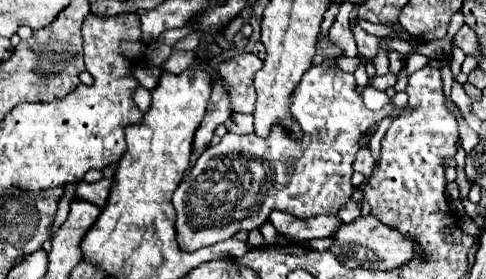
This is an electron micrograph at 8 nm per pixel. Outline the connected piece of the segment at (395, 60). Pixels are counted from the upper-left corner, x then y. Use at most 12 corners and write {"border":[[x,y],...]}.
{"border":[[396,51],[388,53],[389,71],[397,74],[406,57]]}

